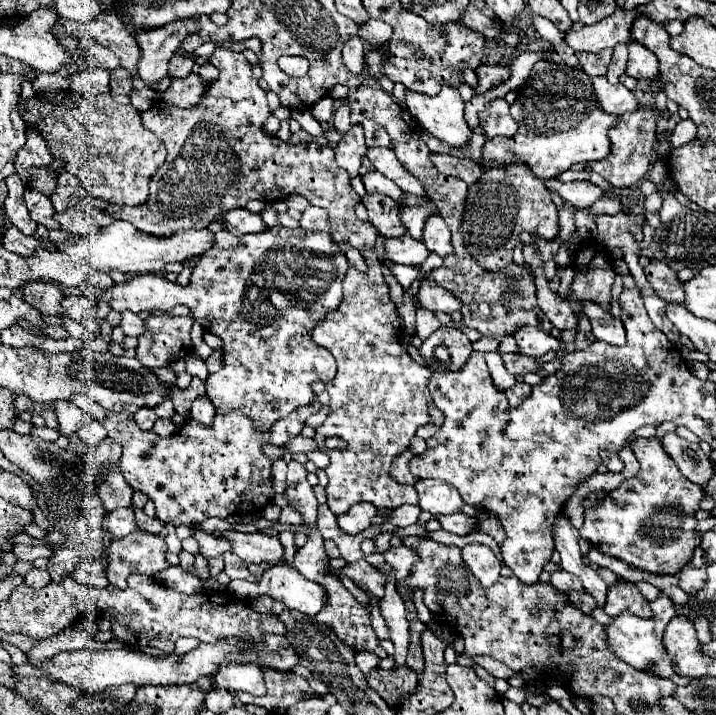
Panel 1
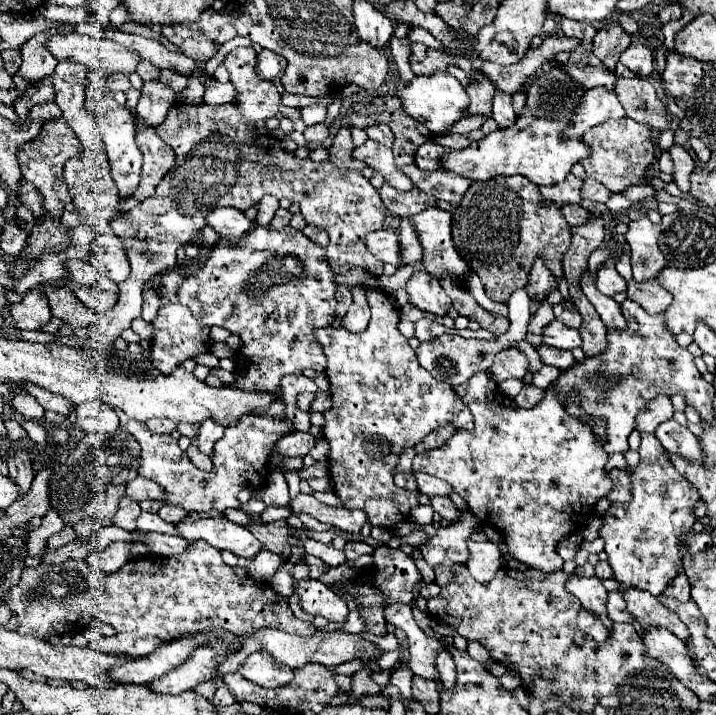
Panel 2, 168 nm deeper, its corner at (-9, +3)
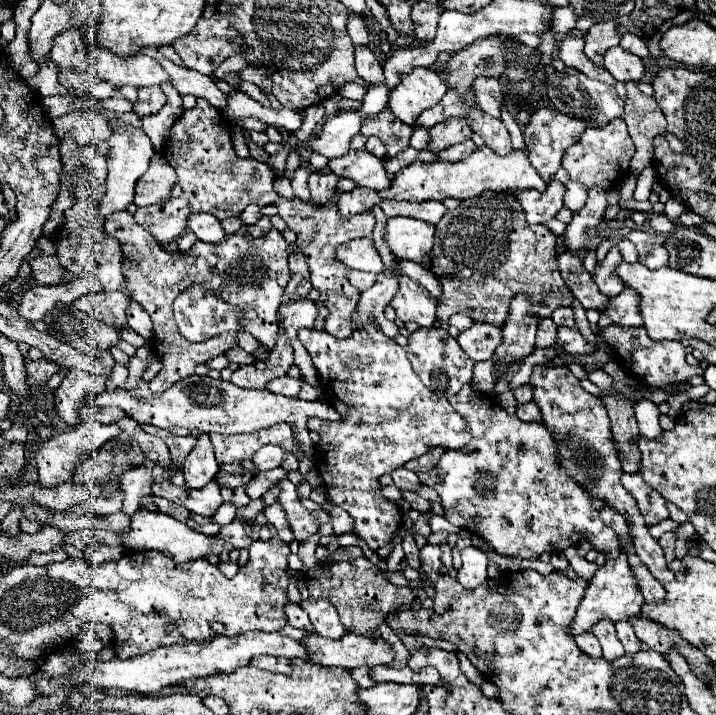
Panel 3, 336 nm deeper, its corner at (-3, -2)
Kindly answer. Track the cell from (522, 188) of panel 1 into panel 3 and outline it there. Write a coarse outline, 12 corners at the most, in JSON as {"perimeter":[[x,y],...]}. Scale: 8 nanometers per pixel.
{"perimeter":[[512,192],[436,224],[436,316],[502,326],[514,294],[552,316],[572,294],[558,238]]}

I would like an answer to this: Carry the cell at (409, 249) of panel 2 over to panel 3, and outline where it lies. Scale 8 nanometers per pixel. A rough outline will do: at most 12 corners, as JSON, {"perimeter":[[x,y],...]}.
{"perimeter":[[400,260],[378,274],[378,284],[362,292],[354,320],[360,328],[370,318],[386,336],[400,328],[384,318],[402,274]]}

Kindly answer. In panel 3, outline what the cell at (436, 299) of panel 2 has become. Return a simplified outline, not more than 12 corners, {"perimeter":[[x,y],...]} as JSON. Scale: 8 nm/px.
{"perimeter":[[408,276],[390,302],[400,320],[436,324],[438,300]]}

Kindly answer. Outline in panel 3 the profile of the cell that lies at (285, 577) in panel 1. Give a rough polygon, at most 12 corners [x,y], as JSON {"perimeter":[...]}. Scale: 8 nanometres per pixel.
{"perimeter":[[324,598],[302,600],[316,634],[344,636],[338,612]]}

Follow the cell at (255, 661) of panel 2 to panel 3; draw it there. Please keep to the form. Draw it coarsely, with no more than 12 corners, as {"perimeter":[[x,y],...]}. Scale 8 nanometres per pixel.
{"perimeter":[[254,656],[252,666],[286,674],[292,672],[290,660],[276,656]]}

